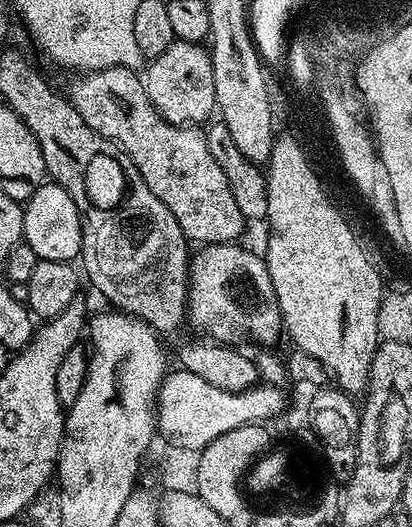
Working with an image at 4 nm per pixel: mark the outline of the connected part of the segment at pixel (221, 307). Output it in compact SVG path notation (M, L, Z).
M239 242L210 243L199 248L200 251L191 256L188 269L188 310L186 319L201 331L201 336L225 345L244 345L249 339L252 343L260 343L261 348L272 349L277 345L284 331L284 318L278 305L278 297L274 293L274 281L270 281L268 266L263 258L246 248Z

